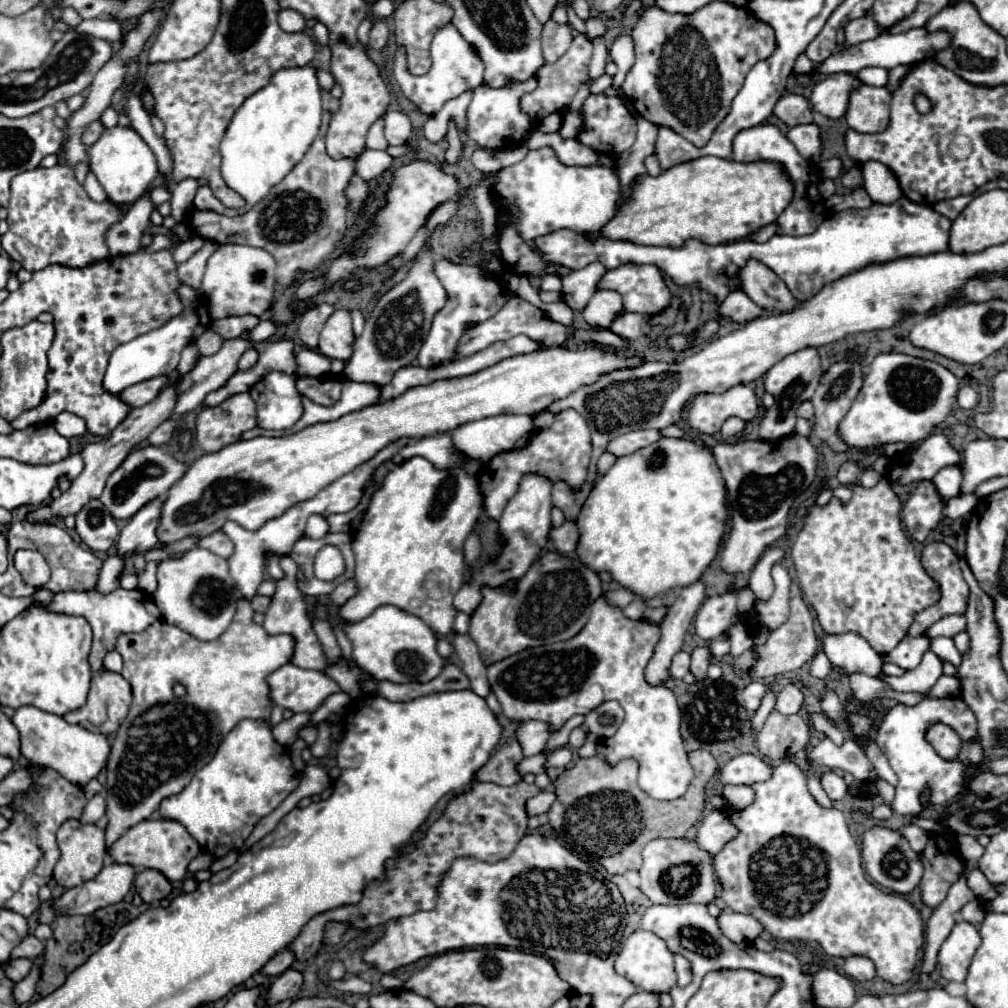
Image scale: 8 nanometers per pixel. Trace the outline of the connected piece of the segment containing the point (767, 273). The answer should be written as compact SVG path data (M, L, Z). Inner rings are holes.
M749 259L741 269L741 289L761 307L773 311L787 311L795 307L795 297L779 275L757 259Z

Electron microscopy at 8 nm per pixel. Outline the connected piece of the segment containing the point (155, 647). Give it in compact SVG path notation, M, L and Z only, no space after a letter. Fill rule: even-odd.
M239 599L237 601L237 613L235 613L235 619L231 621L231 625L225 629L223 635L219 635L217 639L213 641L199 641L195 637L191 637L189 633L185 633L183 629L175 627L175 625L167 625L163 619L155 621L153 625L149 625L145 631L141 633L129 633L129 635L123 635L119 637L117 641L117 651L119 655L123 657L123 671L121 675L131 683L131 691L133 691L133 703L129 707L129 713L125 717L125 721L121 723L119 731L113 735L113 743L111 743L111 755L109 755L109 761L107 761L107 817L109 817L109 823L107 823L107 849L117 841L121 839L129 827L135 827L137 823L141 823L143 819L149 819L153 811L159 809L159 803L165 799L165 797L171 797L175 793L179 793L187 783L189 779L203 767L207 765L213 755L217 753L217 747L219 747L219 741L223 741L223 737L233 729L237 727L243 719L267 719L269 713L271 713L271 695L269 695L269 685L267 685L267 677L283 667L287 661L293 659L293 651L295 651L295 637L293 635L267 635L263 625L255 623L253 621L253 611L251 611L251 605L247 599ZM175 681L181 681L185 687L187 687L187 697L175 697L173 695L173 683Z

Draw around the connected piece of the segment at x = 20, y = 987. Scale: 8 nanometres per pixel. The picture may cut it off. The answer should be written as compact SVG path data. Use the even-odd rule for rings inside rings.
M35 967L31 969L31 973L23 981L19 981L15 985L13 999L15 999L15 1003L27 1003L33 997L33 993L35 993Z

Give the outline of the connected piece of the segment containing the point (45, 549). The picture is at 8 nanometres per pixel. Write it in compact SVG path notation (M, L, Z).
M25 521L11 523L7 531L7 543L9 543L9 553L13 555L15 549L39 549L45 559L51 565L51 581L45 585L47 589L59 593L59 591L87 591L93 589L99 573L101 573L101 559L95 557L91 551L83 549L67 529L51 523L51 525L29 525Z

